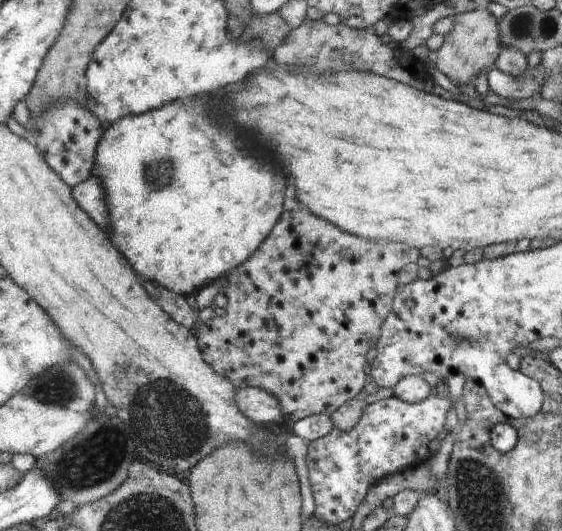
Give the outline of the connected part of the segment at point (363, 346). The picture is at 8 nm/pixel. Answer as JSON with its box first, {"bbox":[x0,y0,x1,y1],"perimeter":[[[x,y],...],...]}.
{"bbox":[195,207,420,425],"perimeter":[[[303,207],[291,212],[283,212],[278,223],[274,226],[270,235],[260,244],[260,247],[241,266],[227,275],[228,286],[226,286],[223,294],[228,298],[228,306],[223,314],[212,317],[195,333],[197,346],[203,360],[211,367],[213,372],[227,379],[236,389],[255,387],[274,396],[274,399],[278,402],[281,416],[288,425],[313,415],[330,417],[346,402],[356,399],[356,396],[367,384],[364,367],[366,361],[372,355],[373,347],[377,344],[380,328],[392,309],[393,297],[398,286],[397,275],[406,264],[416,263],[420,256],[418,249],[396,241],[373,242],[350,235],[330,222],[316,217]]]}

